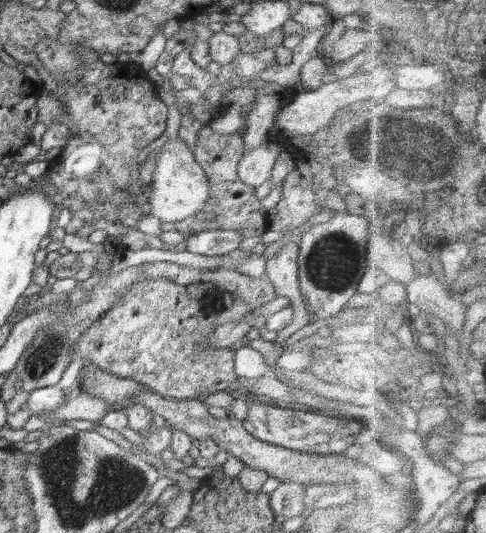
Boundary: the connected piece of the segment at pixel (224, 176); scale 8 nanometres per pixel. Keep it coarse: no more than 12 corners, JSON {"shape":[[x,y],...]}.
{"shape":[[202,123],[192,152],[206,174],[203,210],[173,230],[264,235],[267,212],[237,174],[238,134]]}

